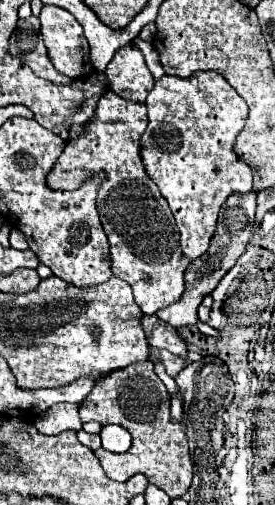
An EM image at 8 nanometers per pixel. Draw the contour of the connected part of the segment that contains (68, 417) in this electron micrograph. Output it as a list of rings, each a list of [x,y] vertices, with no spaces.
[[[55,404],[35,420],[35,428],[41,434],[49,436],[65,430],[79,430],[81,428],[79,408],[81,404]]]

